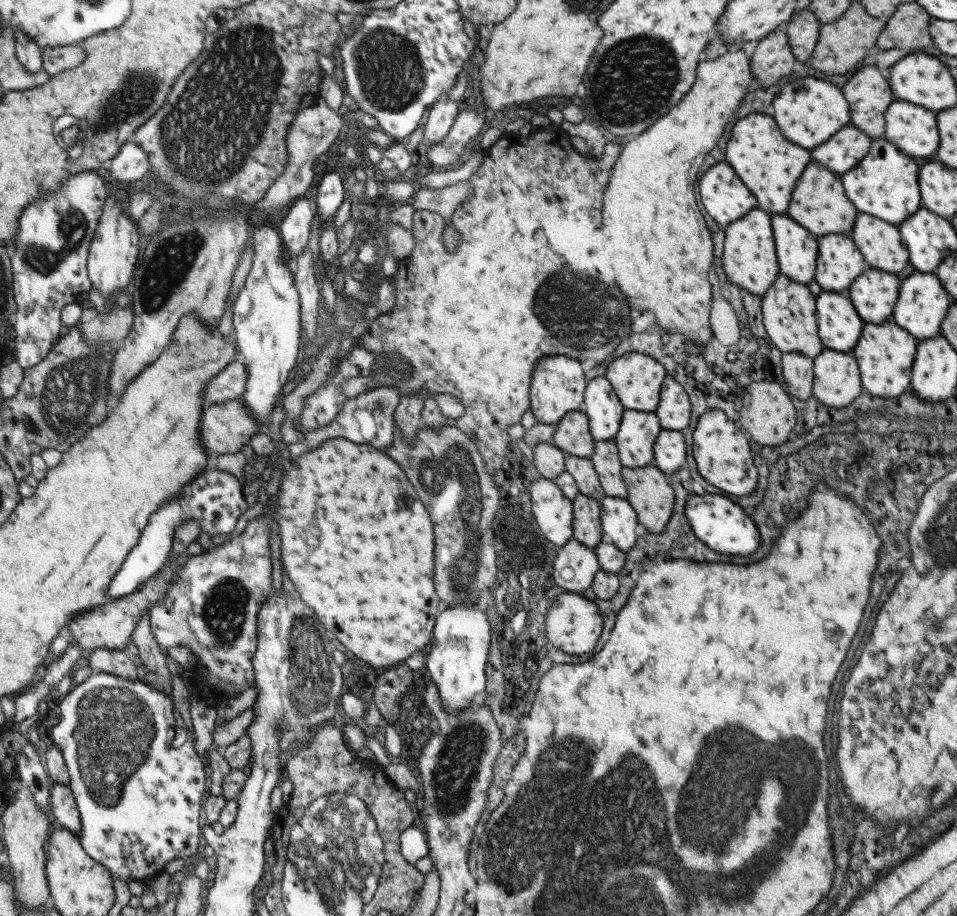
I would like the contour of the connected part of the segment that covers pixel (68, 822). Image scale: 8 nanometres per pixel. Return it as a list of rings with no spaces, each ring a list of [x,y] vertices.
[[[53,783],[50,788],[50,808],[50,814],[53,814],[56,823],[78,836],[82,824],[72,789],[69,786]]]

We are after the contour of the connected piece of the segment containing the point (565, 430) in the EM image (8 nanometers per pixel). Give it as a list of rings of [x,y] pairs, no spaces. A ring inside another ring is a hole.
[[[570,411],[570,413],[567,413],[560,419],[560,423],[554,427],[556,428],[556,433],[553,438],[554,446],[559,448],[559,450],[580,458],[589,458],[594,453],[596,441],[590,433],[588,418],[584,411]]]

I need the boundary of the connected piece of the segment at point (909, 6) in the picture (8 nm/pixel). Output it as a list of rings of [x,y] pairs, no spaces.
[[[905,3],[884,20],[884,30],[876,44],[880,50],[905,48],[908,51],[921,51],[935,45],[928,27],[932,16],[920,4]]]

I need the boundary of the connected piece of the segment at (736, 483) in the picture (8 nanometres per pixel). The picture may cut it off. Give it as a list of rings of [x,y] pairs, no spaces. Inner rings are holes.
[[[710,410],[706,414],[702,414],[698,419],[698,425],[693,433],[693,441],[690,445],[690,454],[695,458],[698,472],[706,481],[714,487],[722,489],[724,494],[730,497],[734,494],[736,498],[746,498],[748,494],[752,494],[756,490],[758,484],[758,470],[754,465],[752,449],[750,449],[750,442],[746,440],[746,435],[742,430],[736,428],[736,424],[732,420],[728,420],[728,416],[722,410]]]

